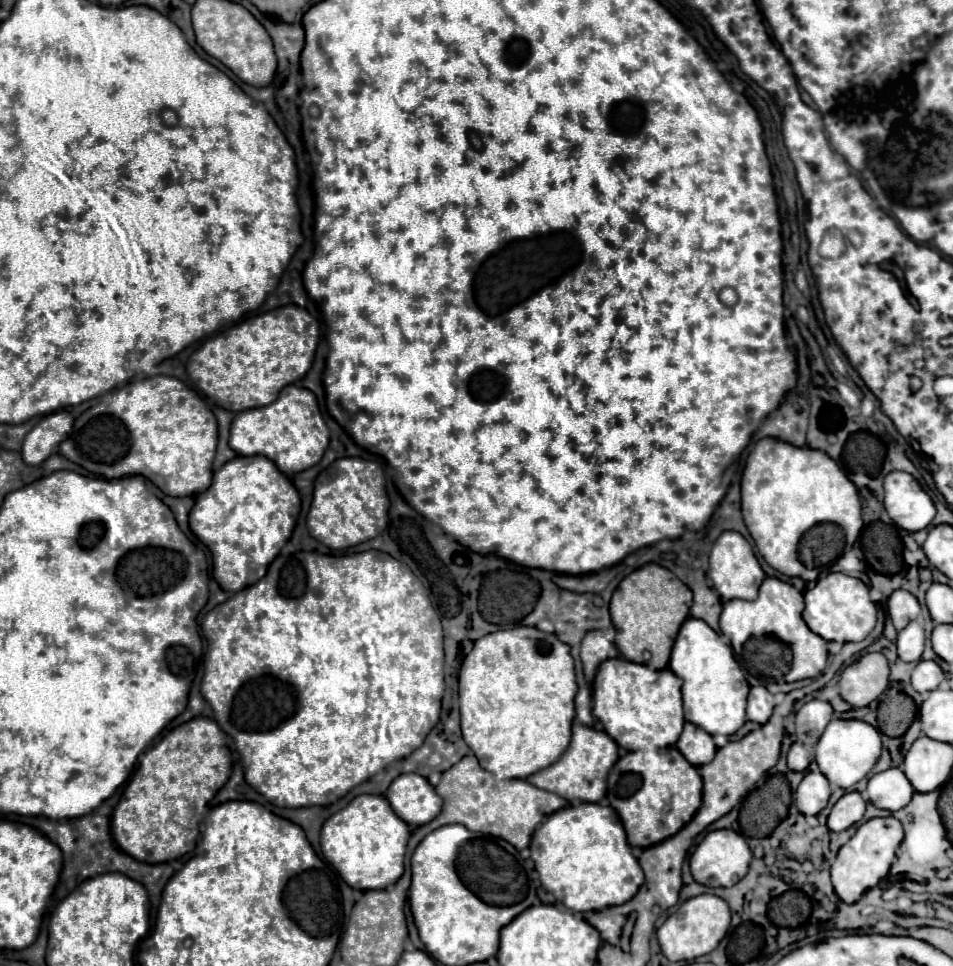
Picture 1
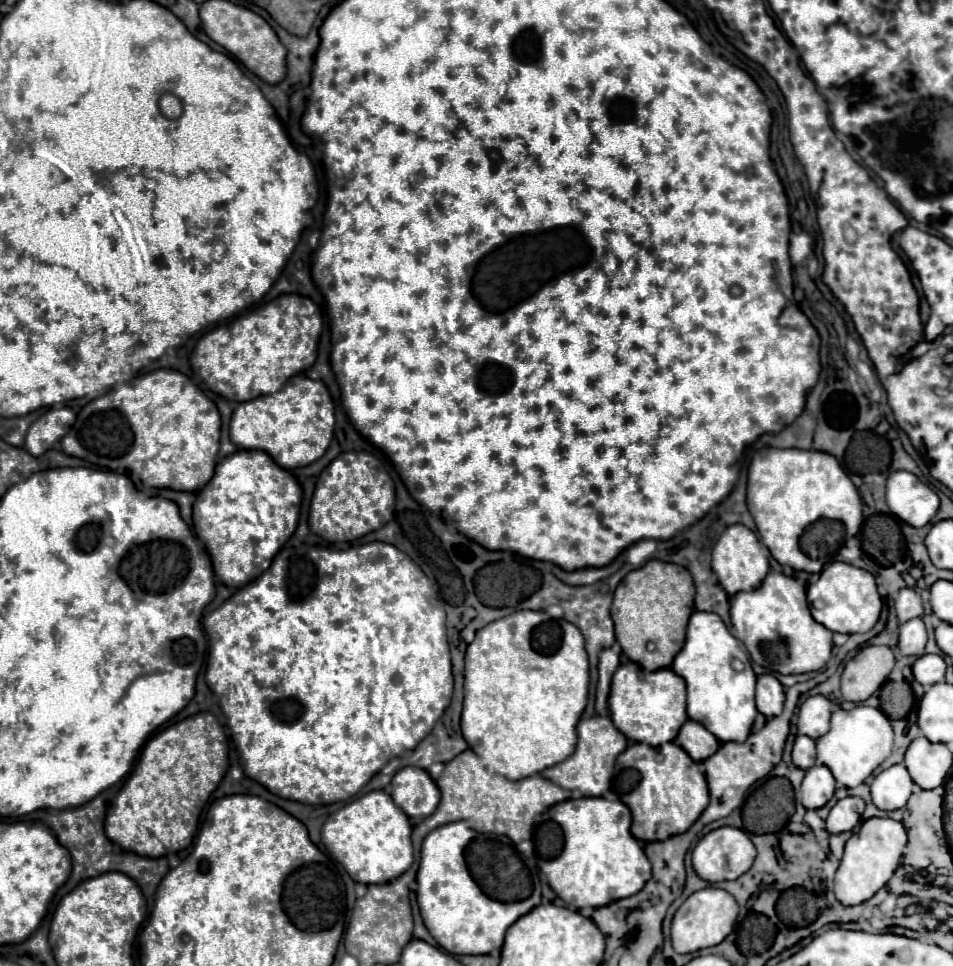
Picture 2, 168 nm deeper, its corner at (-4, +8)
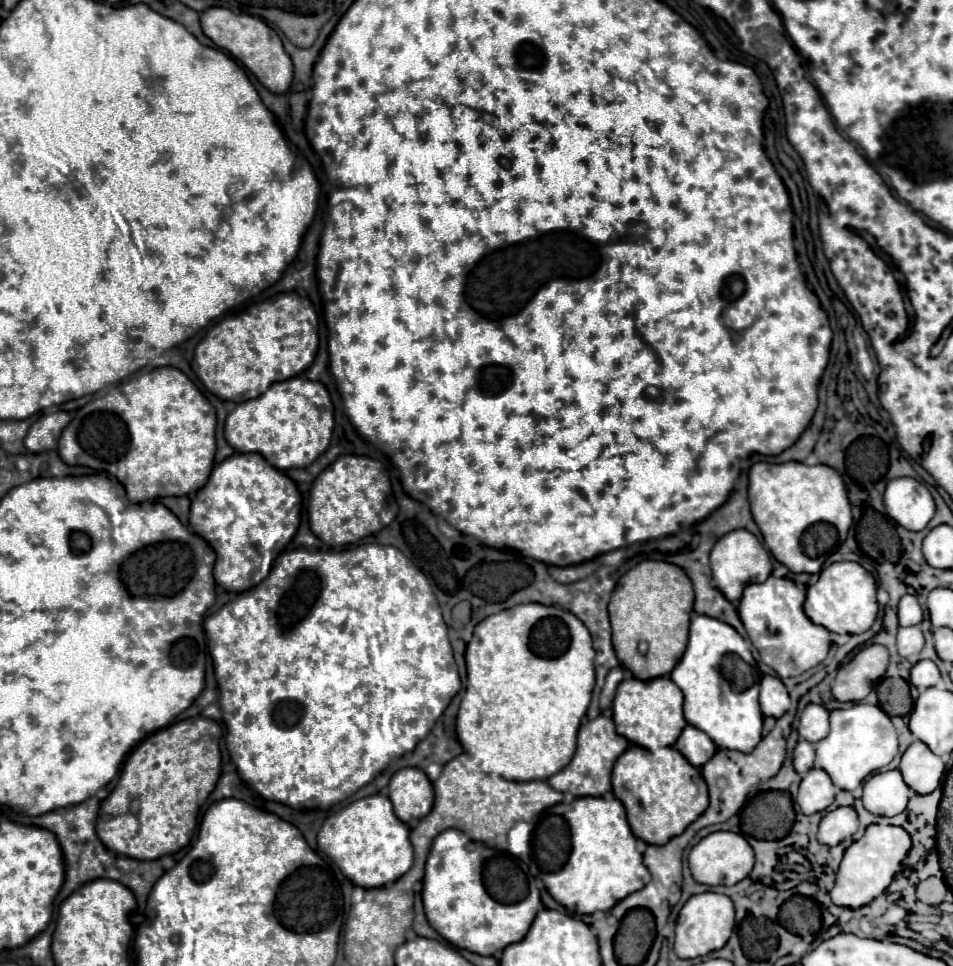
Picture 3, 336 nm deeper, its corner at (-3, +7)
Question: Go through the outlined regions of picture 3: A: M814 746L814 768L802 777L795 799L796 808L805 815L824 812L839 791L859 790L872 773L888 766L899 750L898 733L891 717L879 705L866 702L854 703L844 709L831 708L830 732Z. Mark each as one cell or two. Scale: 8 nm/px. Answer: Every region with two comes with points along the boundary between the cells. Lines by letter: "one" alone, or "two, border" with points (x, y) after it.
A: two, border (814, 767), (822, 769), (839, 790)

